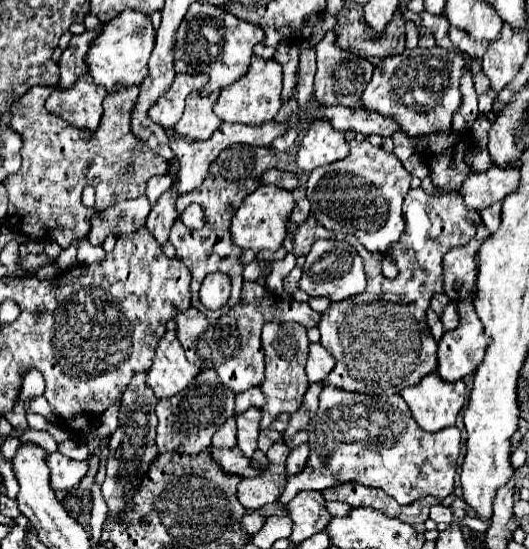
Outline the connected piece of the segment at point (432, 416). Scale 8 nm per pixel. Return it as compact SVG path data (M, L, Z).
M429 374L421 384L401 390L403 400L407 402L415 422L425 432L439 432L441 428L455 426L457 414L465 402L465 384L459 382L441 382L437 374Z

